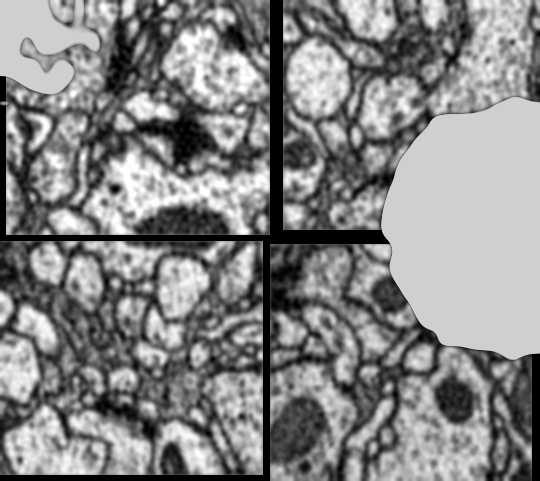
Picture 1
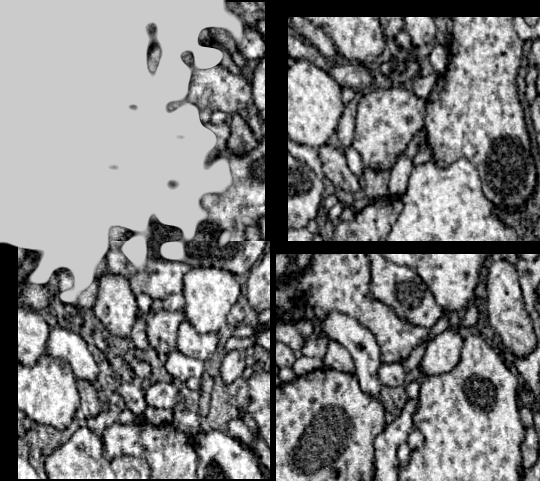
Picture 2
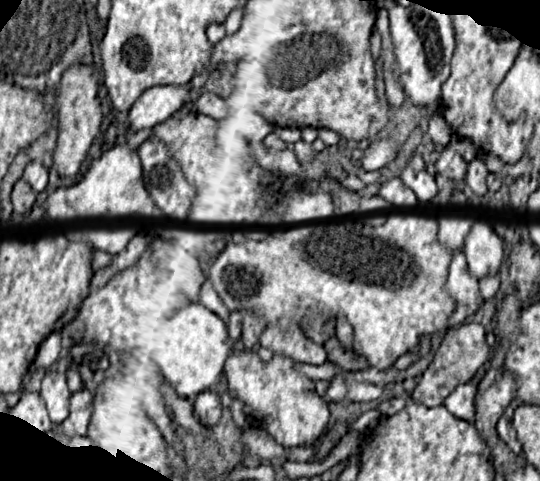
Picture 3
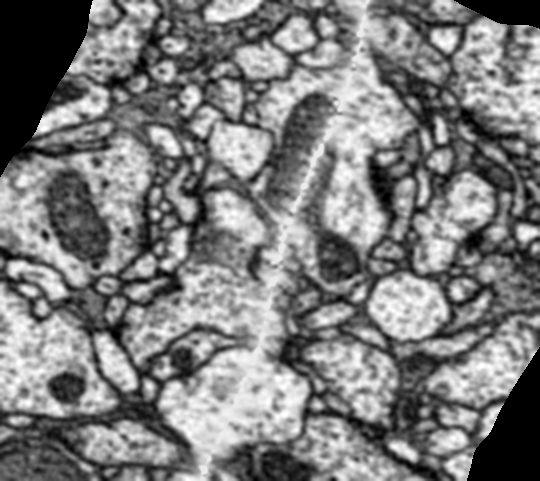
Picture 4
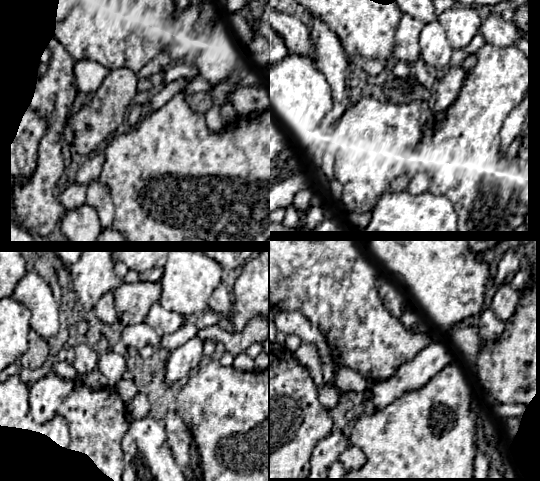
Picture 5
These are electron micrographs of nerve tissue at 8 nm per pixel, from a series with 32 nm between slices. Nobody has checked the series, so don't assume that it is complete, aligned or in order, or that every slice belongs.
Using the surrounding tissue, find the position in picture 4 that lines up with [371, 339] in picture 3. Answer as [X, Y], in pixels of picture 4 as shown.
[388, 131]

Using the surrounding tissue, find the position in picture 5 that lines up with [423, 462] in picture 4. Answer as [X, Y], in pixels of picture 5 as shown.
[459, 67]

